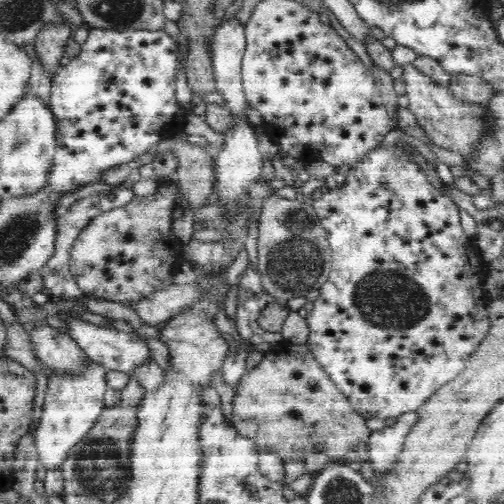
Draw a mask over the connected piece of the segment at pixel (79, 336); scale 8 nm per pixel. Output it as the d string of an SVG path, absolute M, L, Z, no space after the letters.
M77 314L60 315L69 328L69 335L80 345L82 351L86 353L87 360L98 361L106 365L109 370L128 373L134 372L134 368L146 364L151 360L150 347L145 346L143 340L140 340L137 333L126 333L113 328L104 328L90 324Z

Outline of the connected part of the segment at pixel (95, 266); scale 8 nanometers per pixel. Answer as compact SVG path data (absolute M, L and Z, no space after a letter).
M159 182L154 194L145 197L132 197L132 200L128 201L128 204L112 208L106 213L96 215L87 225L84 230L78 235L78 238L74 241L70 250L70 272L74 275L78 287L84 295L92 296L97 299L104 300L118 300L123 301L124 304L132 304L132 300L148 299L151 295L154 295L158 290L164 289L166 286L174 285L174 275L176 273L176 265L173 257L177 257L179 251L183 248L184 242L182 242L172 230L172 216L174 216L174 210L176 210L176 196L179 192L179 183Z

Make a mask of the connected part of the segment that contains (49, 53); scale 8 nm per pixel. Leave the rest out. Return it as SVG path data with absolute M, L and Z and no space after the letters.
M46 22L37 34L34 51L38 61L44 65L44 69L50 73L50 79L54 79L53 73L58 68L58 62L64 57L66 44L71 38L69 26L59 22Z

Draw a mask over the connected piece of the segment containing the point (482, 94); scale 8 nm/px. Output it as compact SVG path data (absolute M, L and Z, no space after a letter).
M454 75L448 87L452 98L476 104L484 104L495 92L493 84L470 75Z

